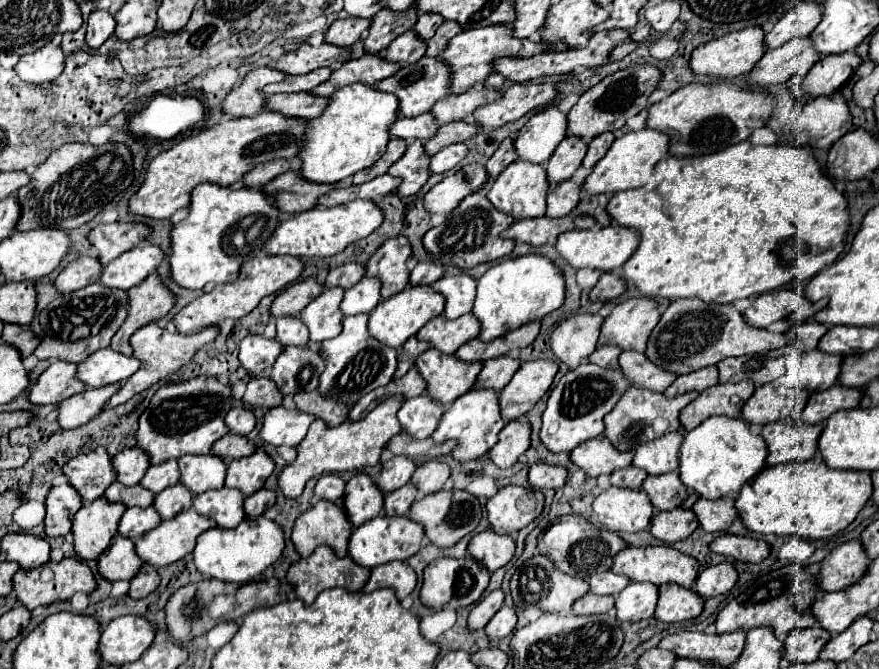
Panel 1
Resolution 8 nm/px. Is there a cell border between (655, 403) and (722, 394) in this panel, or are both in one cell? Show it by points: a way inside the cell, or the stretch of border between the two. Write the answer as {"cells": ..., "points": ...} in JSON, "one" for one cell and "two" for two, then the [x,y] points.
{"cells":"two","points":[[682,431],[679,420],[680,411],[692,403],[698,397],[699,392]]}

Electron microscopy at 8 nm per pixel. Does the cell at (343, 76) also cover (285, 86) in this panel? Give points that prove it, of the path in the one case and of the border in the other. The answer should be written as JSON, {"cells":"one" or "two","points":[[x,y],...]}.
{"cells":"two","points":[[312,92],[316,87],[319,87],[324,81],[327,81],[332,76],[333,70]]}

